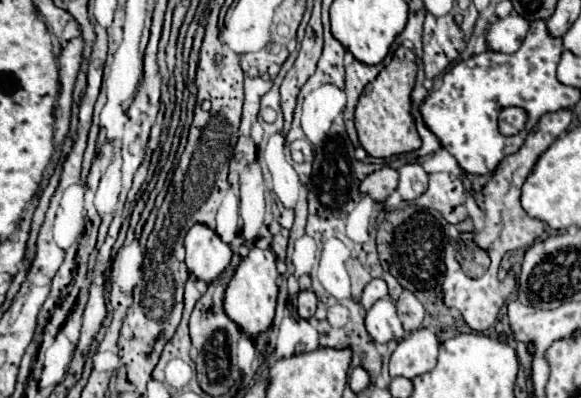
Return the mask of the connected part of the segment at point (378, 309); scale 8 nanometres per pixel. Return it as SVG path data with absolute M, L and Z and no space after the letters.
M388 298L378 300L366 314L366 330L370 338L378 344L404 338L404 328L396 314L394 302L390 302Z

